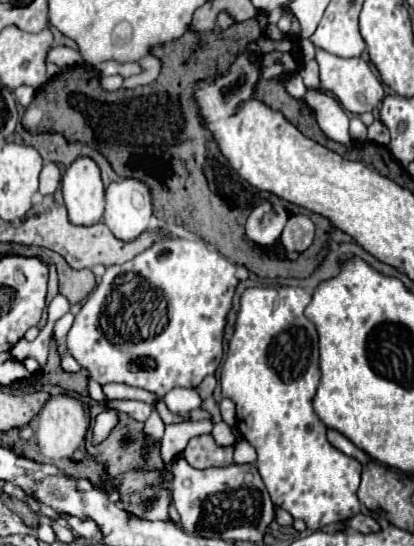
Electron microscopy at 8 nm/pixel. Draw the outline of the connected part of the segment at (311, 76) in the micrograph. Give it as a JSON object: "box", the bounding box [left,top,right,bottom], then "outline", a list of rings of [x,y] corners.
{"box":[301,60,321,90],"outline":[[[315,60],[303,64],[301,76],[303,76],[303,80],[305,80],[307,90],[319,90],[319,88],[321,88],[321,82],[319,82],[319,66],[317,66]]]}

